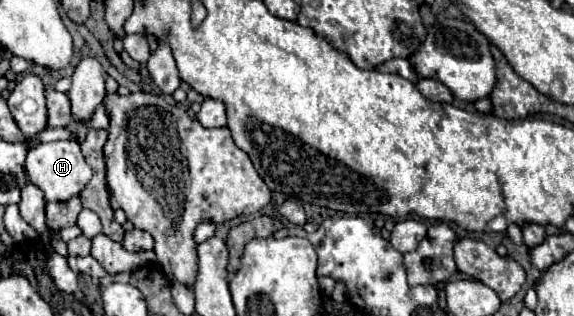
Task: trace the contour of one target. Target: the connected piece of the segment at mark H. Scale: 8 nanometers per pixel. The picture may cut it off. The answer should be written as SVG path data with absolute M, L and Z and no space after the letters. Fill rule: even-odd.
M53 141L41 147L35 147L27 155L25 169L27 169L29 181L43 191L47 203L49 201L69 201L71 197L79 195L93 177L93 171L83 159L77 141Z

